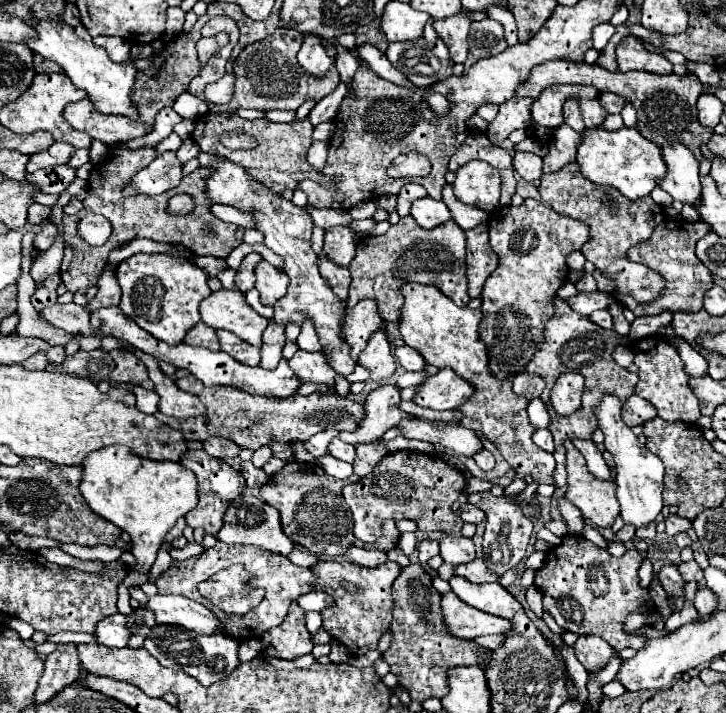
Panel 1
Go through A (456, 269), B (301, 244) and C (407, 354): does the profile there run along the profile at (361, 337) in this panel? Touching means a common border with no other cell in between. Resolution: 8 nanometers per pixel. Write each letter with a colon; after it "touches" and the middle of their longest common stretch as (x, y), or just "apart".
A: touches (370, 299)
B: touches (343, 339)
C: apart

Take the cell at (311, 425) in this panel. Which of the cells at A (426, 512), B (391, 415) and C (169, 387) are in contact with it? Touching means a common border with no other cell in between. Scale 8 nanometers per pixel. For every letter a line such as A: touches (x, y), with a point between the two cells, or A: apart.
A: apart
B: touches (359, 423)
C: touches (194, 395)

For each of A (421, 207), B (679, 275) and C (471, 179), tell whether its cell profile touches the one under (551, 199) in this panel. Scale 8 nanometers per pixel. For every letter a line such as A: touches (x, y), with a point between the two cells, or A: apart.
A: apart
B: touches (638, 263)
C: apart

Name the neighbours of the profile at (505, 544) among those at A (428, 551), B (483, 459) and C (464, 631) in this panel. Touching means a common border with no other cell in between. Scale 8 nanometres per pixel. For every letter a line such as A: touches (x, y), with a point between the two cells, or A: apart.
A: apart
B: apart
C: apart

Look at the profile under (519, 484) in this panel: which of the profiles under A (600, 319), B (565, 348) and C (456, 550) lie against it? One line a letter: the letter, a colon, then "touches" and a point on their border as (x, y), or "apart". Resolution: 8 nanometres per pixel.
A: apart
B: touches (554, 468)
C: apart

